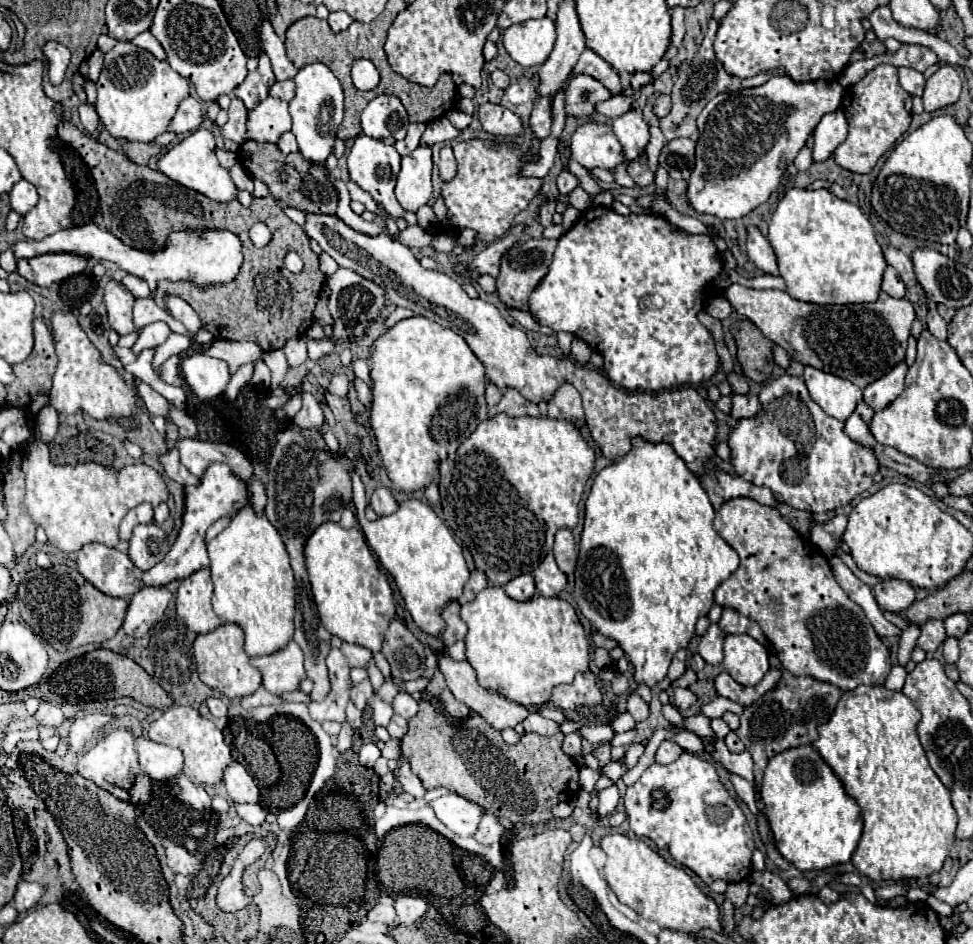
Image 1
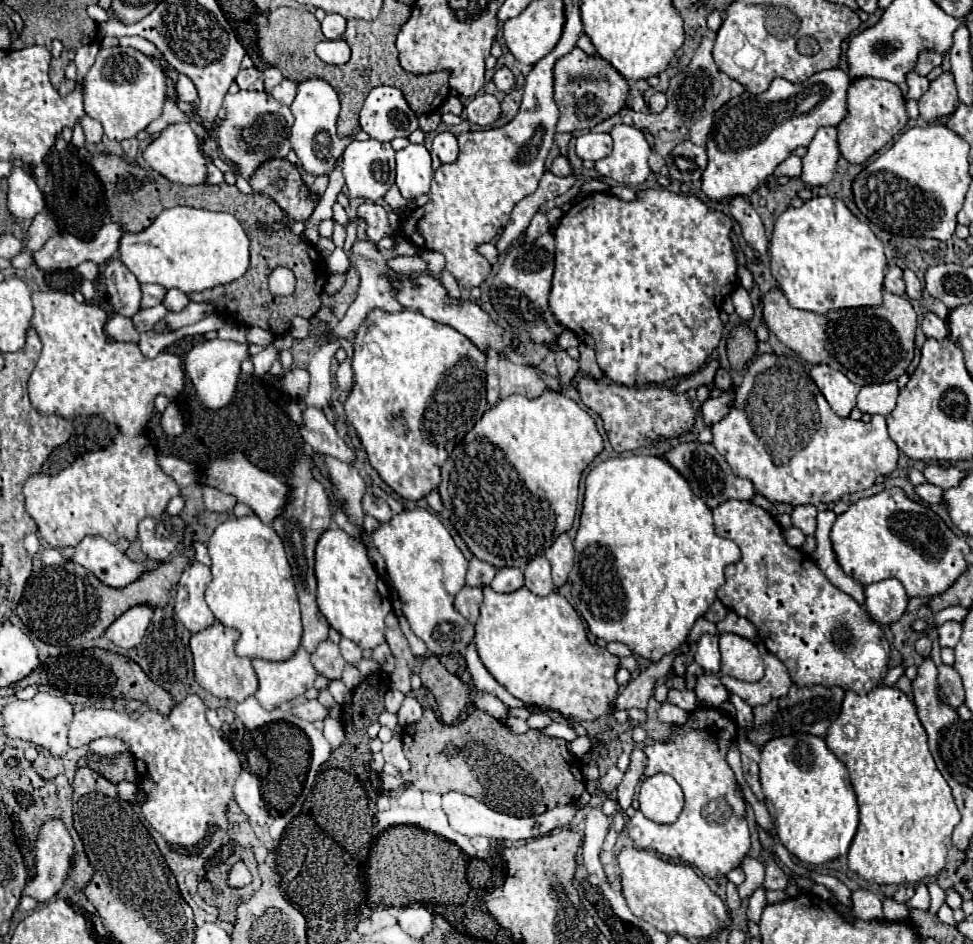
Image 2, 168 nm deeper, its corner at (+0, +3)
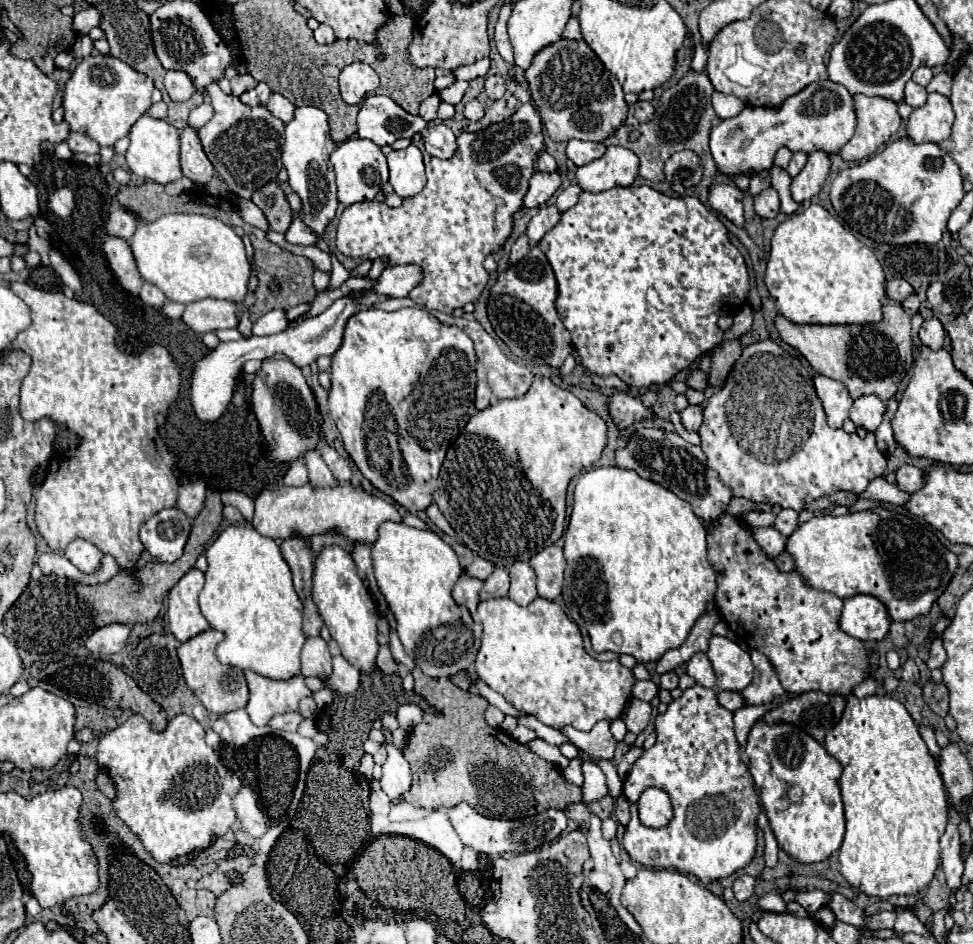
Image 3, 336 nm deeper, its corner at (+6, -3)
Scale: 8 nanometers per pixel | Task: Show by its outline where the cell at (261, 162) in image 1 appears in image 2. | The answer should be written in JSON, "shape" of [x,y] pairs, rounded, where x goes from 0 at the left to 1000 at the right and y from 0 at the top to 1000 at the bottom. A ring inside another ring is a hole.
{"shape":[[[275,168],[257,188],[263,204],[282,211],[300,234],[317,234],[329,209],[310,192],[308,181],[296,168]]]}

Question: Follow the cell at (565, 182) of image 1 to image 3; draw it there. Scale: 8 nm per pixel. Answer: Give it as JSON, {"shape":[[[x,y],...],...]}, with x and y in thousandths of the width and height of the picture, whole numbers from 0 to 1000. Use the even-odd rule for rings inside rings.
{"shape":[[[557,160],[557,162],[553,164],[551,175],[553,175],[553,179],[555,179],[555,181],[563,181],[563,183],[571,181],[571,171],[569,171],[569,166],[567,166],[567,164],[563,164],[561,160]]]}

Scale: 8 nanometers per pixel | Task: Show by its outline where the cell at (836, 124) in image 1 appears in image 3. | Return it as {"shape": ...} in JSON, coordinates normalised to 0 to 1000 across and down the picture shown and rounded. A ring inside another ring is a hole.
{"shape":[[[845,160],[832,162],[828,177],[822,181],[820,188],[814,190],[814,198],[812,198],[814,211],[824,215],[824,213],[830,213],[837,207],[841,207],[849,185],[851,185],[851,179],[853,179],[851,164],[847,164]]]}

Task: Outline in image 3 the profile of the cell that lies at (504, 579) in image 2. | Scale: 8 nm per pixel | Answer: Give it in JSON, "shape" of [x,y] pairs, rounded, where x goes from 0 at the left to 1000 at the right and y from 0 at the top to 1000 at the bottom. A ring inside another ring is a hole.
{"shape":[[[508,603],[508,607],[497,615],[493,635],[506,635],[506,632],[520,632],[524,622],[524,611],[520,603]]]}

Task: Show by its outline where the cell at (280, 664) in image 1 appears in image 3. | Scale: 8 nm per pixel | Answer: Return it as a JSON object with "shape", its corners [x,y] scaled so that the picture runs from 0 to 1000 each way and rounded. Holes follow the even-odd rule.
{"shape":[[[251,711],[257,743],[253,747],[253,755],[257,764],[265,770],[275,768],[275,764],[286,755],[306,753],[308,740],[317,738],[321,732],[314,728],[312,717],[300,717],[296,721],[280,721],[263,715],[261,711]]]}

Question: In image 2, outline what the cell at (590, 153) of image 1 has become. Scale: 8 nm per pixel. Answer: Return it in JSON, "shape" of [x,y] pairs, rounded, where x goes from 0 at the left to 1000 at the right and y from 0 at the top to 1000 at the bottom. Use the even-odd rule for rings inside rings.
{"shape":[[[598,141],[592,145],[592,164],[598,171],[615,171],[629,162],[629,145],[625,141]]]}

